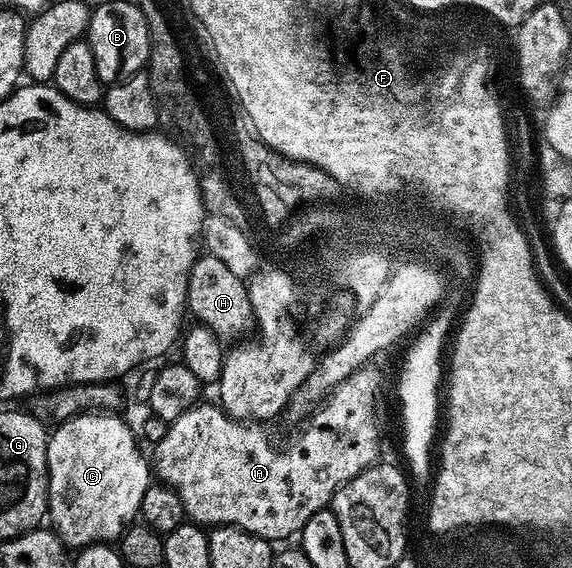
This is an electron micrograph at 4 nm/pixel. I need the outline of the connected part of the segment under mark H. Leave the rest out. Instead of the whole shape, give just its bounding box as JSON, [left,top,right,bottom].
[185,253,254,341]

